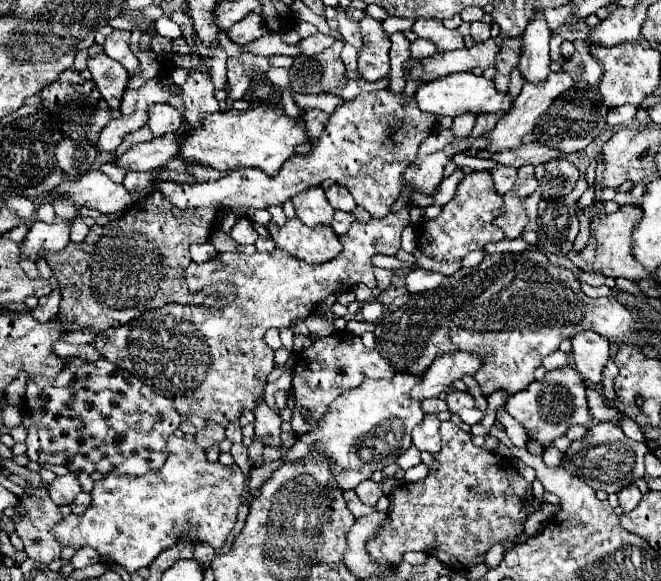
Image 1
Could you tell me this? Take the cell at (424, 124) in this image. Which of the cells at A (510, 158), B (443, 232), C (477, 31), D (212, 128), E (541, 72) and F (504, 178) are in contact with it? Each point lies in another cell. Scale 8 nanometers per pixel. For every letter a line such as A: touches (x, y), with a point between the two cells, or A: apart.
A: apart
B: apart
C: apart
D: touches (261, 168)
E: apart
F: apart

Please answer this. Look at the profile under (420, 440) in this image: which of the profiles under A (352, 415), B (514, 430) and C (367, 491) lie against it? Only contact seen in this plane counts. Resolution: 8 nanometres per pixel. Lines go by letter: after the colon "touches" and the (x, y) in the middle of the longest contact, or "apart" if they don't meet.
A: touches (415, 427)
B: apart
C: apart

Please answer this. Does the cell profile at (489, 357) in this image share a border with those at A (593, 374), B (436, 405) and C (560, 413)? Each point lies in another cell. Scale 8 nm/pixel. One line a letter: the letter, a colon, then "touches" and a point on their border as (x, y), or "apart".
A: touches (590, 330)
B: apart
C: touches (523, 388)

